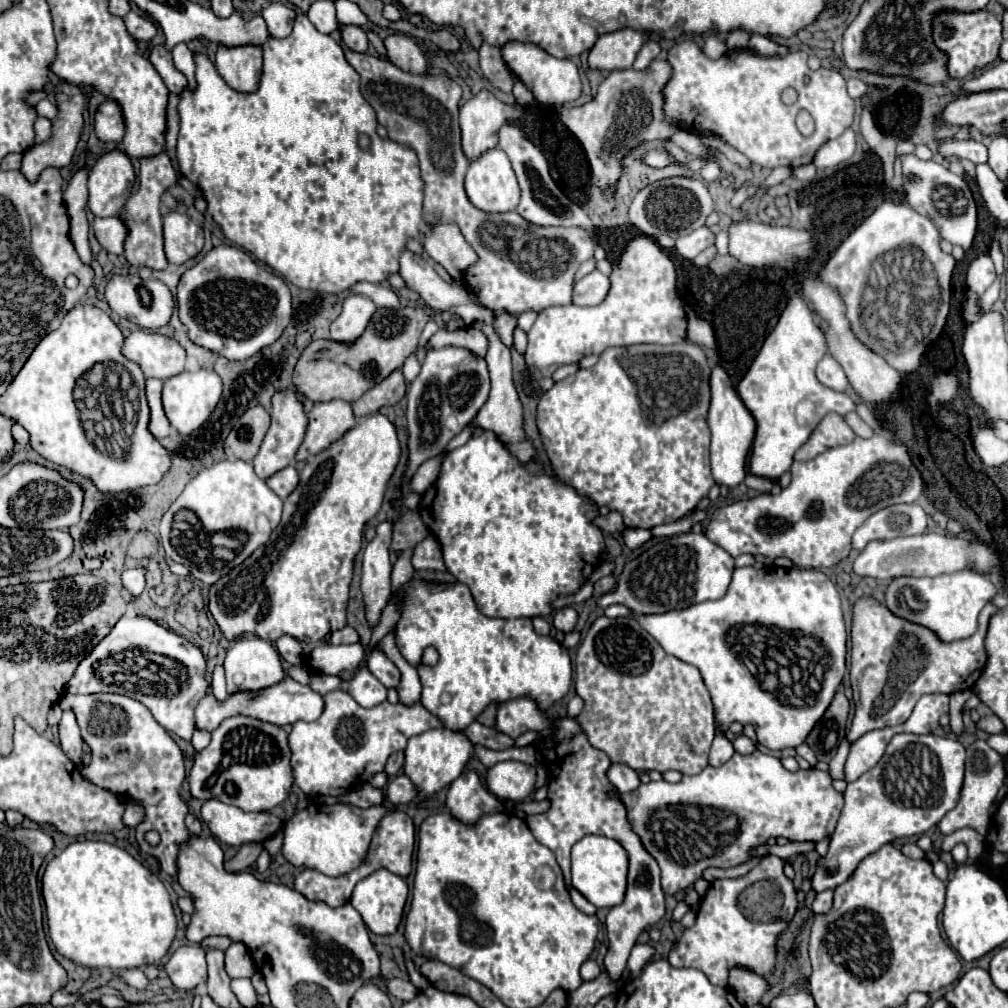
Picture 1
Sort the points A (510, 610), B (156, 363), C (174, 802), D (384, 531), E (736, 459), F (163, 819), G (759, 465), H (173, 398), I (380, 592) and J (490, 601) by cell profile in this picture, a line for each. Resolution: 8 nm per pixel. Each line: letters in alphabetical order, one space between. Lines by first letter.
A J
B
C F
D I
E
G
H

